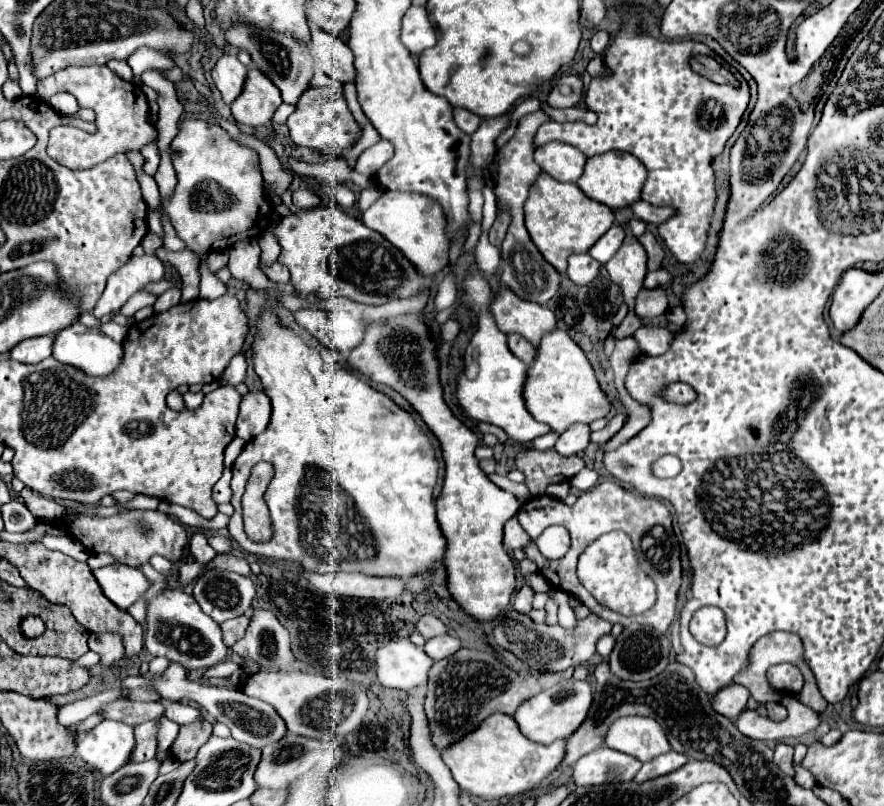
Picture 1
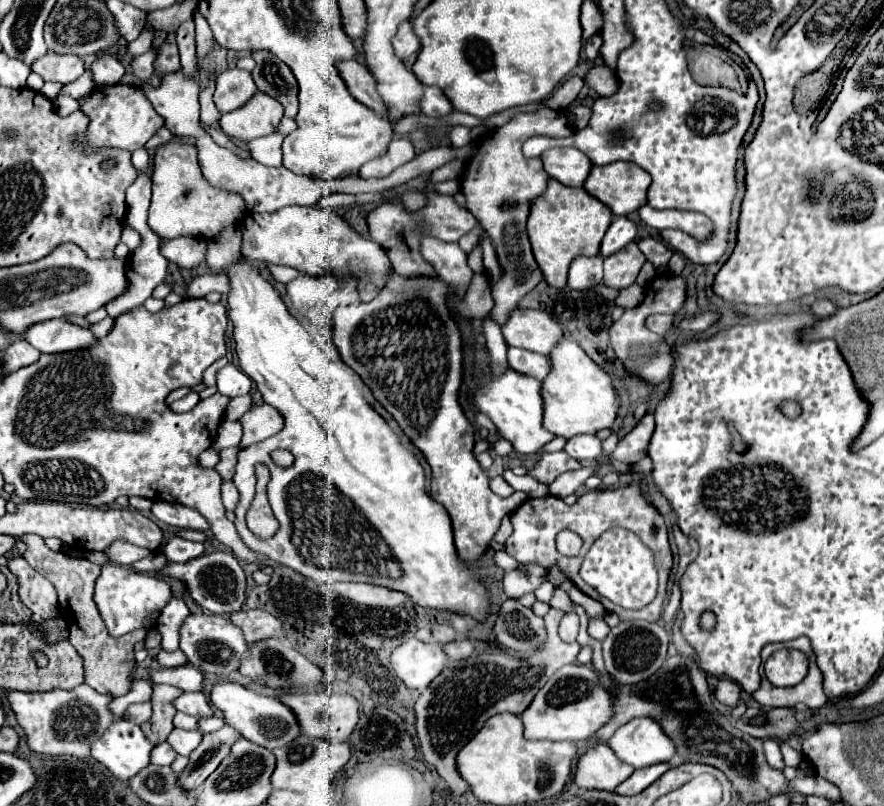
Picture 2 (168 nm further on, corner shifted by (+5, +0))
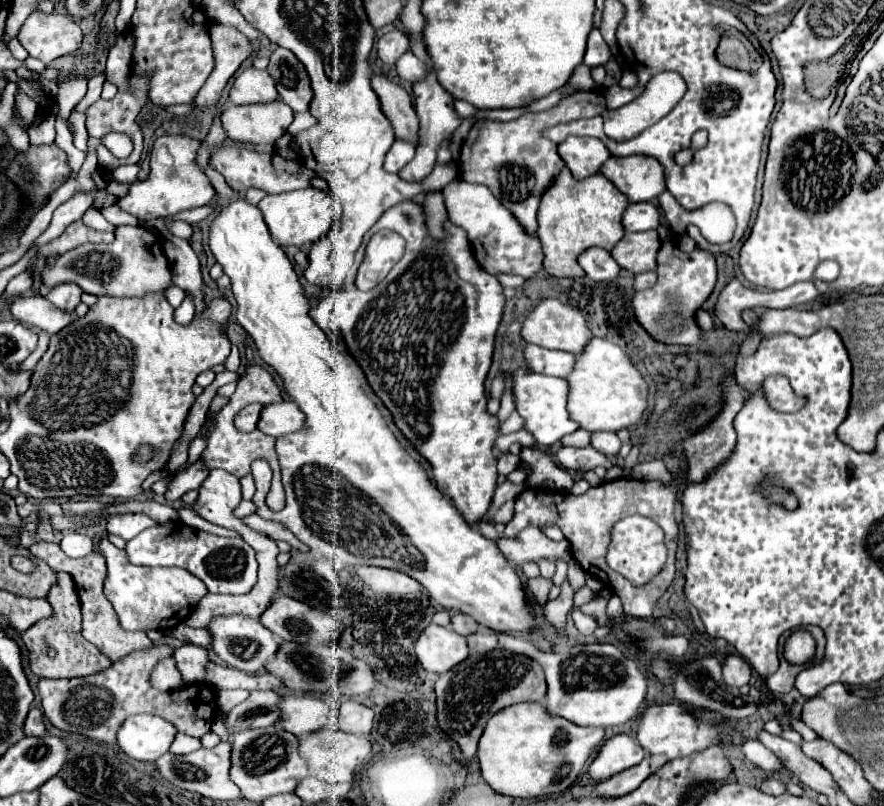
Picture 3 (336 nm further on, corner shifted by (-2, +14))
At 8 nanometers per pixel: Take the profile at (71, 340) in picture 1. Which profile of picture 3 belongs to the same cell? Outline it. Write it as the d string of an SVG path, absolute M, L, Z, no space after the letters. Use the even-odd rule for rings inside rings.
M40 295L16 297L8 305L8 309L12 313L12 319L16 319L24 325L30 325L30 327L40 327L42 331L48 331L50 335L58 333L72 321L70 313L60 311L58 307L54 307L48 299L44 299Z

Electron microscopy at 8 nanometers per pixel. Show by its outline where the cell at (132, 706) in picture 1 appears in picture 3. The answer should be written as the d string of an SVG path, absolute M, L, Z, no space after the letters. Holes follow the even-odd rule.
M234 689L234 691L218 691L216 693L216 703L218 707L228 713L232 707L240 705L242 701L246 701L246 697L250 695L250 691L244 691L244 689Z

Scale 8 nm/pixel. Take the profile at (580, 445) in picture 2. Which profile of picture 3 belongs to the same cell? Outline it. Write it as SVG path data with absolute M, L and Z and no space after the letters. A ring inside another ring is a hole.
M606 431L592 433L592 447L598 449L600 453L604 453L604 455L616 457L618 451L620 451L620 445L622 445L622 441L618 439L616 433L606 433Z

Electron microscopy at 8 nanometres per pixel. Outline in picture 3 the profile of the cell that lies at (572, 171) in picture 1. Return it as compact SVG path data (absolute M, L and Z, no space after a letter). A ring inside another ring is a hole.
M574 135L568 137L562 145L558 145L558 153L576 179L596 175L604 161L610 157L610 151L602 141Z

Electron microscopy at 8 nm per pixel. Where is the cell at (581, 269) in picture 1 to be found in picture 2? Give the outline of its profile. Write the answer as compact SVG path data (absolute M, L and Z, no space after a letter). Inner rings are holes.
M575 257L569 267L569 287L589 289L603 279L603 257Z

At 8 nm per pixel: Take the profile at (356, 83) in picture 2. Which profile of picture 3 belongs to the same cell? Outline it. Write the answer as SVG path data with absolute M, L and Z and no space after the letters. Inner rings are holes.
M376 75L374 79L374 91L380 97L380 105L388 121L392 123L392 129L398 139L406 139L418 147L418 129L420 121L416 115L416 109L412 105L412 97L394 83L388 83L384 77Z

